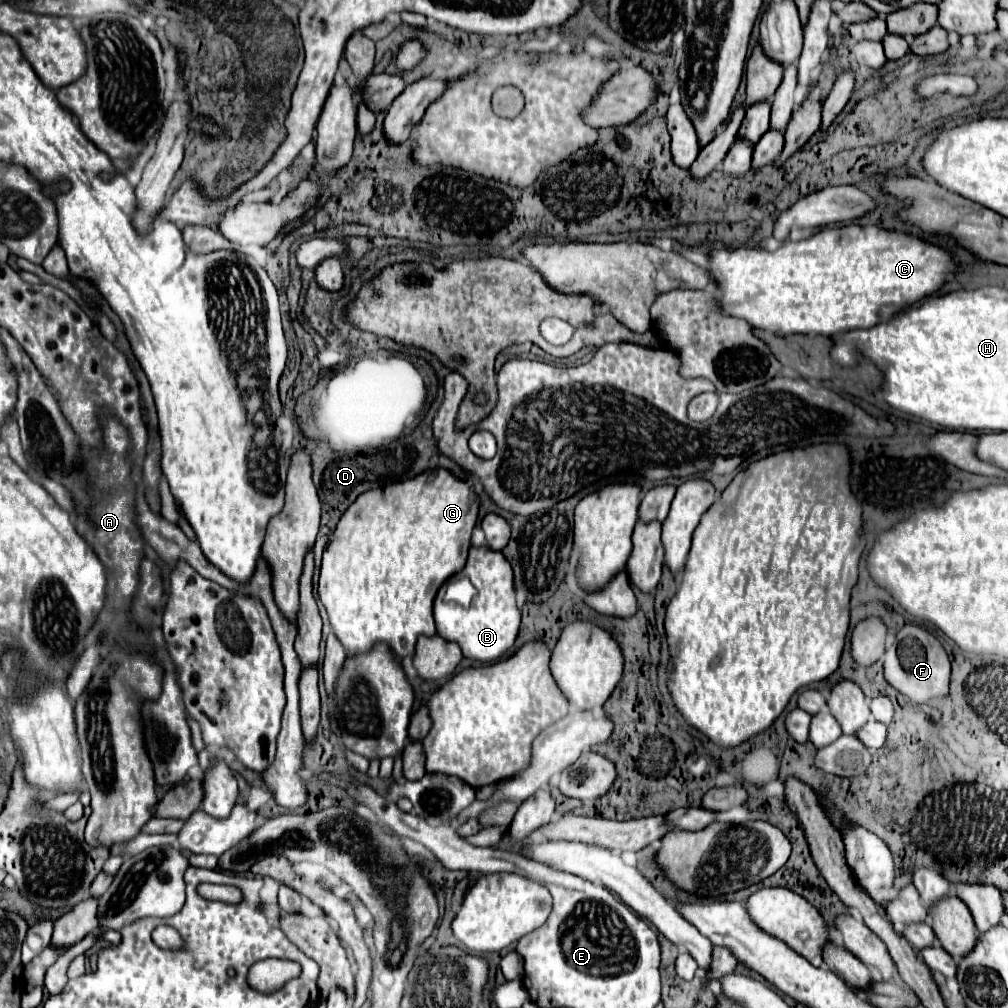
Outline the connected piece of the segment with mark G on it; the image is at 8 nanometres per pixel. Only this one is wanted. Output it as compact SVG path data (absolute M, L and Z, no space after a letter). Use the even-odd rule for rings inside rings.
M444 468L422 472L420 476L414 476L412 480L396 482L396 484L390 484L386 488L368 490L368 492L360 494L348 506L348 510L340 518L340 522L338 522L336 530L332 532L330 542L328 542L326 550L324 550L322 570L320 570L320 582L318 582L318 594L320 594L322 604L326 606L326 612L328 612L330 624L332 624L332 630L334 630L336 638L342 642L342 646L346 648L348 656L370 650L374 642L386 642L398 658L406 658L406 656L412 656L414 654L414 646L416 646L418 636L434 636L436 634L436 626L434 626L434 618L432 618L432 602L434 602L434 596L436 596L438 588L450 576L454 576L456 572L460 572L464 568L464 564L466 564L468 548L470 548L470 534L472 534L472 530L476 526L476 520L478 520L478 506L480 506L480 496L472 490L470 482L456 478L454 474L450 474Z

